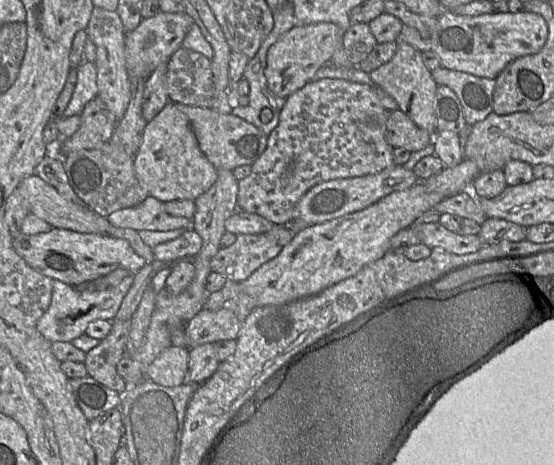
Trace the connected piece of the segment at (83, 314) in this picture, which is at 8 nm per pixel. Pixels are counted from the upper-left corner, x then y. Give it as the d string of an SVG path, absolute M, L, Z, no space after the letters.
M119 268L94 280L69 285L52 280L51 303L37 322L37 330L51 341L71 343L73 339L85 334L89 323L95 320L112 321L134 282L133 273Z

